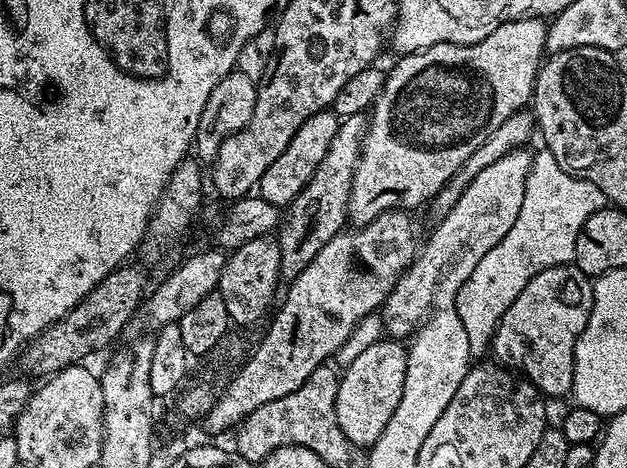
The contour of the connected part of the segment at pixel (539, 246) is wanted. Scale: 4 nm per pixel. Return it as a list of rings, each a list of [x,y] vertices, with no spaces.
[[[538,149],[533,153],[533,166],[527,175],[523,207],[519,207],[515,227],[511,227],[501,242],[479,259],[475,271],[471,271],[471,279],[463,283],[457,296],[457,314],[463,323],[463,331],[467,331],[469,352],[474,356],[490,352],[497,325],[507,307],[519,299],[519,291],[523,291],[539,271],[572,262],[583,223],[607,205],[603,191],[599,191],[595,183],[571,176],[559,167],[549,149]]]

